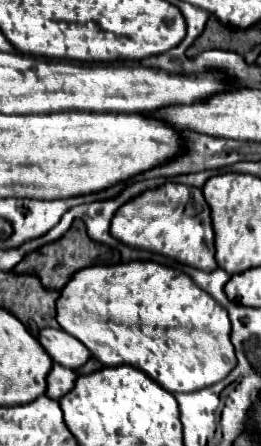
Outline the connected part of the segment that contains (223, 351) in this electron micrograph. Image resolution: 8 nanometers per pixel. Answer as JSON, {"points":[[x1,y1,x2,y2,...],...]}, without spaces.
{"points":[[156,262,82,268,62,288,56,310,60,328,78,338,104,366,134,366,172,394,204,390,224,380,236,364,226,310,210,294,202,292,190,276]]}

